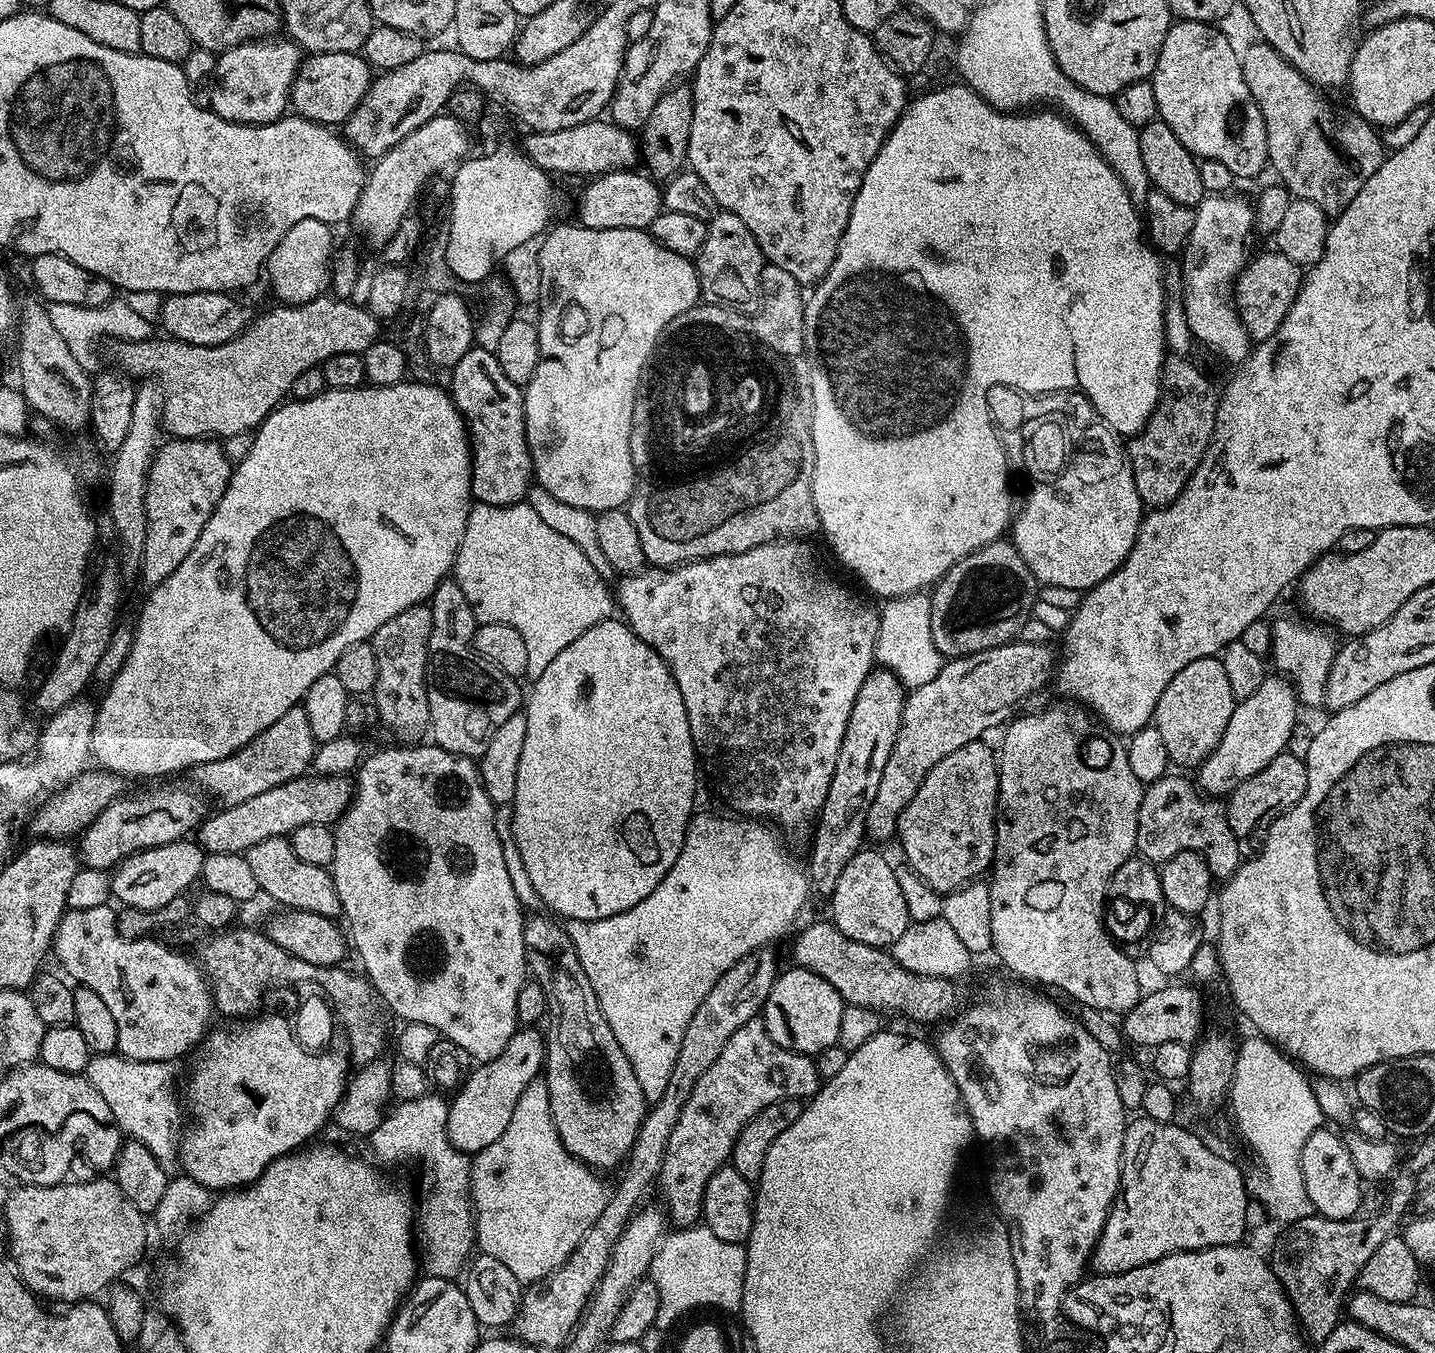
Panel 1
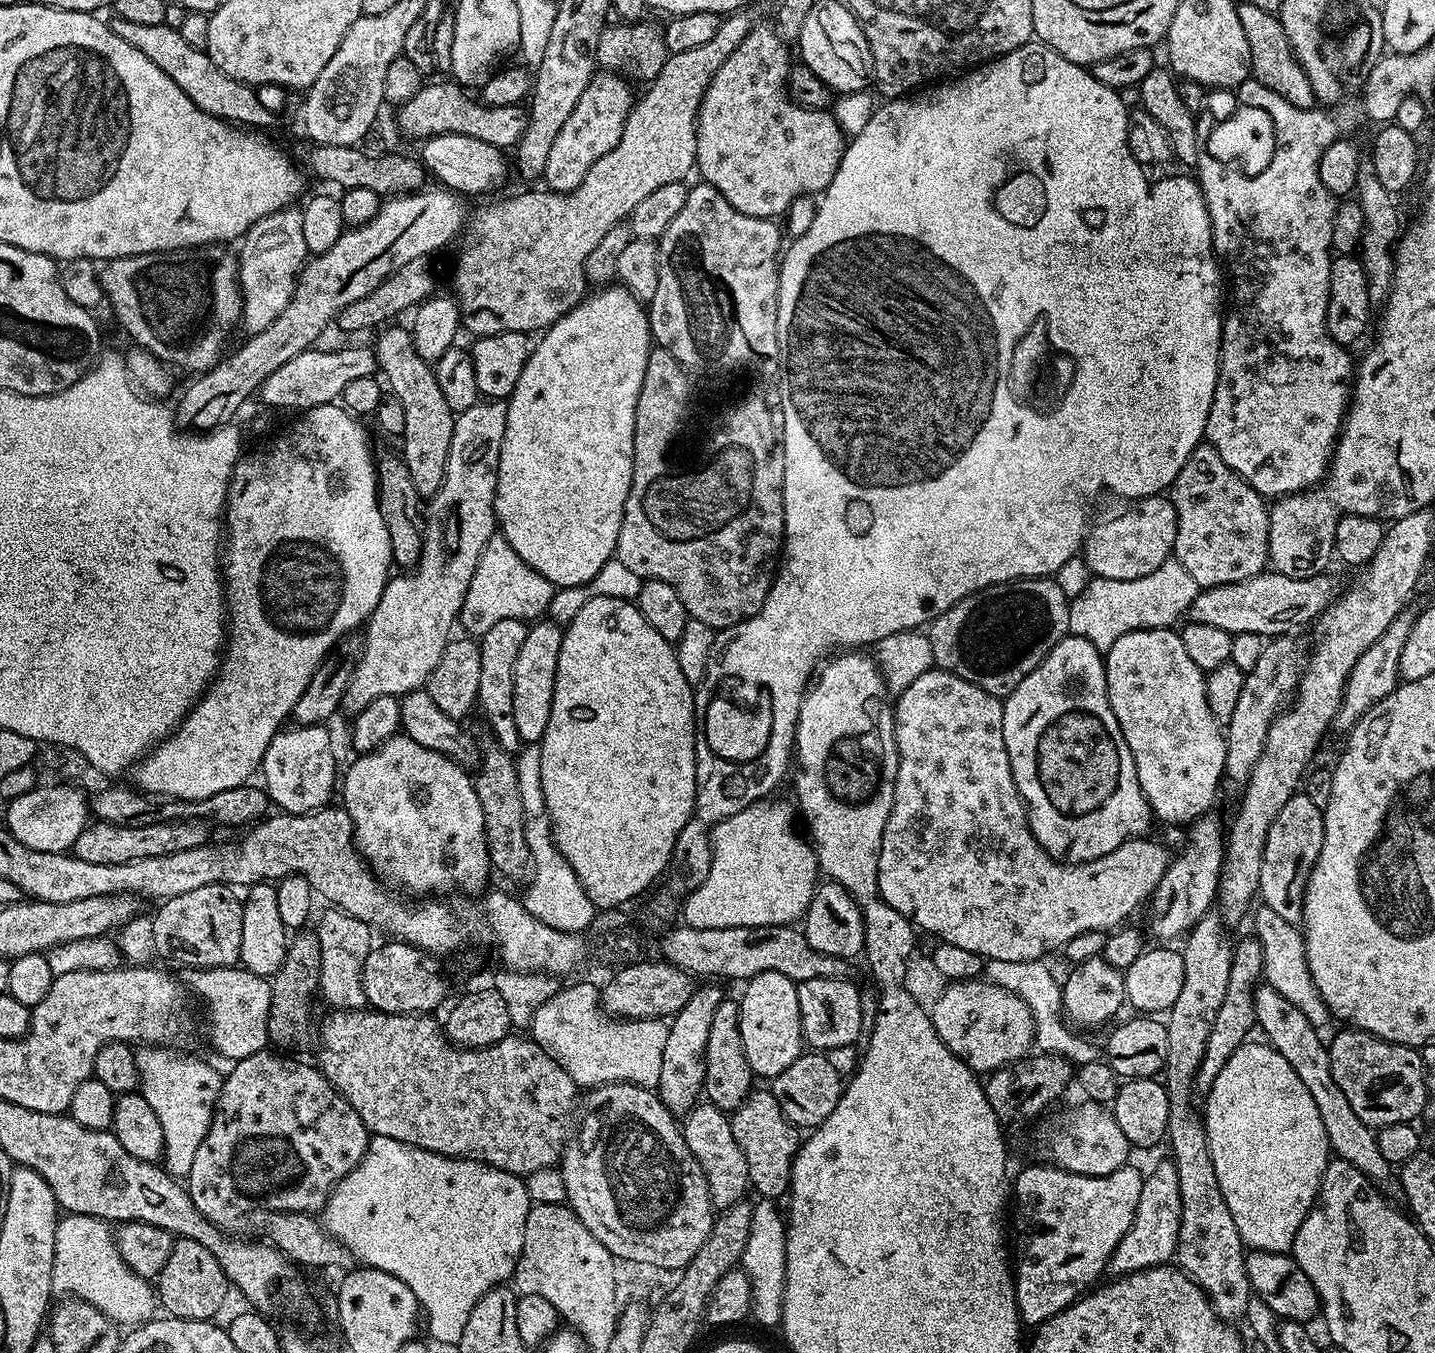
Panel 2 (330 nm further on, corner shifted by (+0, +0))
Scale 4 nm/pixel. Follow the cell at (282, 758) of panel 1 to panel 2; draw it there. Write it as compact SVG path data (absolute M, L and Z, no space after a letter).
M504 400L477 402L470 410L459 413L454 422L454 434L450 438L450 454L446 458L446 474L442 486L430 497L423 517L424 541L422 554L416 567L403 574L393 575L382 590L378 606L374 606L366 621L368 633L363 633L356 669L346 686L340 702L343 715L354 718L374 698L405 696L428 683L431 672L438 666L443 651L453 635L452 624L457 623L460 607L464 604L470 580L474 576L487 540L498 532L496 522L496 467L500 461L502 442L506 434L508 406Z

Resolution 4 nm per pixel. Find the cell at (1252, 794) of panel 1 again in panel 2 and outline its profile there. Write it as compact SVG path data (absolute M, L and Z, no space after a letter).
M1297 794L1288 799L1286 806L1278 810L1270 834L1266 834L1266 850L1262 854L1260 891L1262 904L1274 910L1279 917L1299 925L1304 919L1304 891L1312 868L1318 862L1324 837L1324 813L1310 798Z

